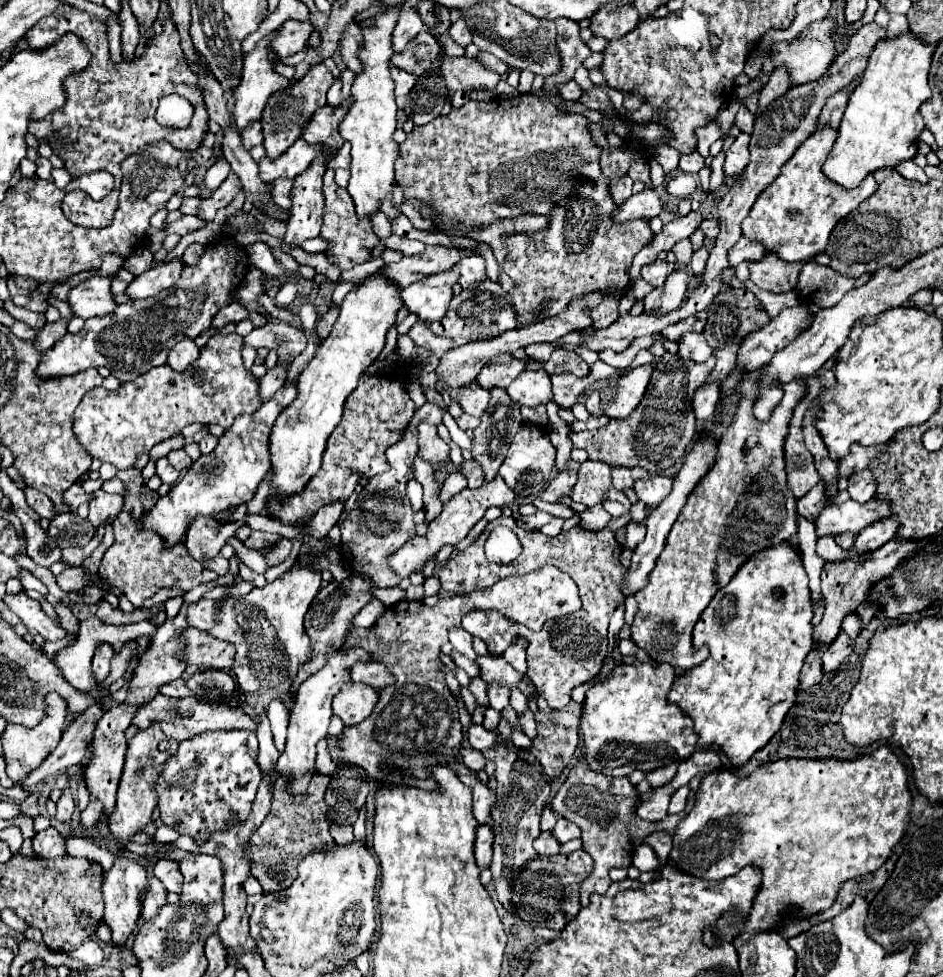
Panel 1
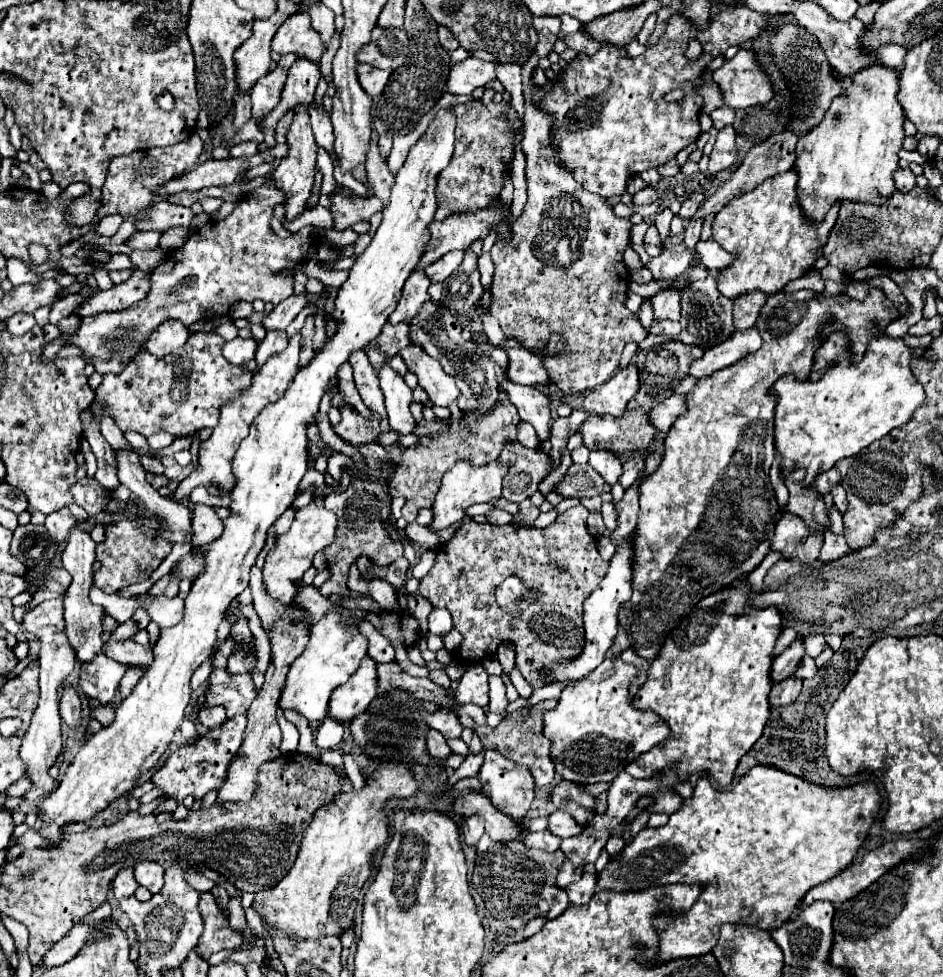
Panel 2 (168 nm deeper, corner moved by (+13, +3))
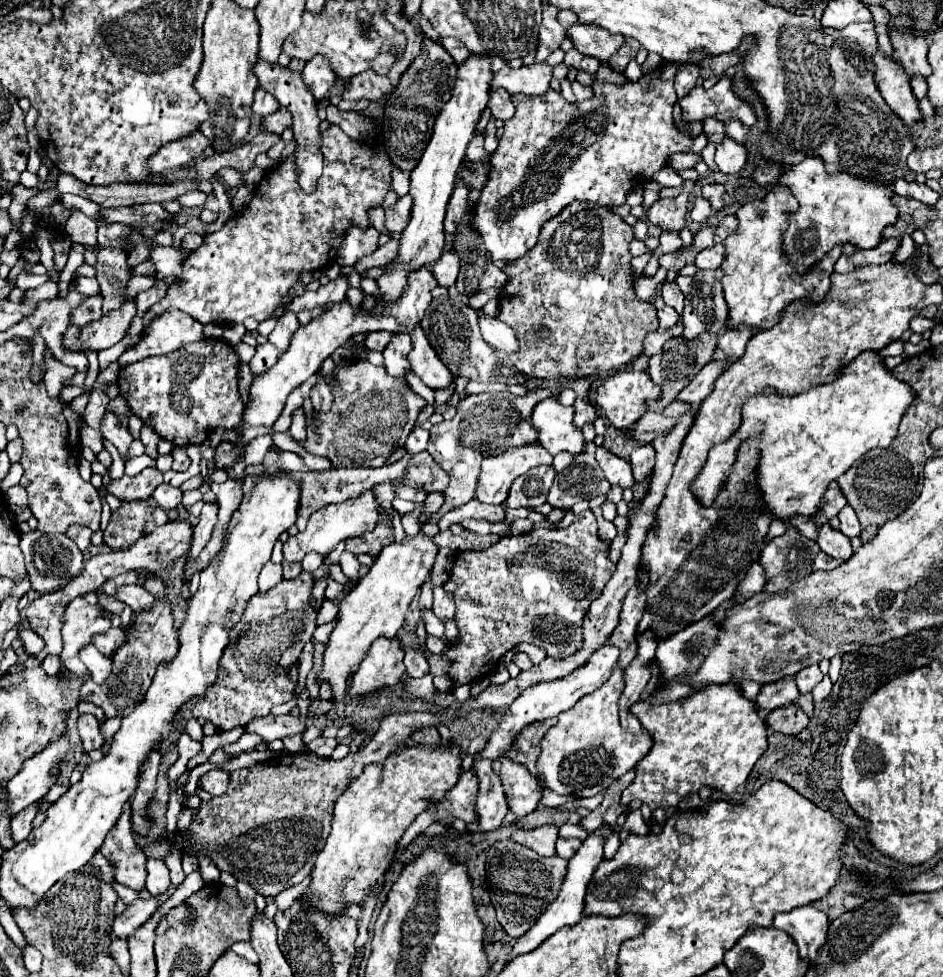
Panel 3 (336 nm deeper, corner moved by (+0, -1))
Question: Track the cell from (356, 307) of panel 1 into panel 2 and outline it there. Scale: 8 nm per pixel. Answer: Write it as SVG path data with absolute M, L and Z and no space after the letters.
M442 108L428 132L410 148L404 166L396 174L390 206L384 208L382 224L366 252L358 256L348 280L338 288L332 312L336 324L334 334L326 336L322 350L314 354L308 366L298 370L284 398L268 404L252 422L250 434L242 440L232 462L232 472L236 474L236 486L230 494L232 514L224 520L222 536L204 548L206 568L202 576L192 582L182 622L160 632L154 648L154 664L146 668L132 694L116 708L114 722L84 742L68 766L60 786L40 804L40 814L44 816L40 834L48 838L52 846L62 838L62 824L86 822L100 810L108 808L112 800L132 790L138 778L154 768L174 732L180 728L190 700L190 678L194 670L210 654L226 608L248 586L250 568L266 542L268 528L296 498L298 484L308 468L310 440L306 432L308 426L316 422L318 406L330 380L336 378L338 368L348 362L354 350L364 350L374 338L378 338L400 300L408 274L414 272L420 254L428 244L428 224L434 220L436 212L436 176L452 158L454 126L456 120L452 118L452 112Z

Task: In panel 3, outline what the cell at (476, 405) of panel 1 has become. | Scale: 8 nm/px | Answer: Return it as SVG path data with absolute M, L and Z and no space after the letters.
M421 326L413 328L411 338L413 338L413 350L409 352L411 370L433 390L449 386L449 382L453 380L453 374L437 358L435 350L429 346L429 340L425 338L425 332L421 330Z

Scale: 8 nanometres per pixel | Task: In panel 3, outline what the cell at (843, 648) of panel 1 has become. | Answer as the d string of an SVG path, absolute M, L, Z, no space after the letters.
M815 664L815 666L809 666L809 668L801 670L801 672L795 676L795 682L797 682L799 692L801 692L801 694L807 694L807 692L813 690L815 684L821 682L821 678L823 678L823 674L821 674L819 666Z

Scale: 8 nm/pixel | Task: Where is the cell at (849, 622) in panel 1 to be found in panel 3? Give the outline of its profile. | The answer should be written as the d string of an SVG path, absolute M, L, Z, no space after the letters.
M825 676L823 680L821 680L821 684L817 684L813 690L811 690L811 694L813 694L813 704L815 702L821 702L823 698L827 698L827 694L831 692L831 680L829 680L829 676Z

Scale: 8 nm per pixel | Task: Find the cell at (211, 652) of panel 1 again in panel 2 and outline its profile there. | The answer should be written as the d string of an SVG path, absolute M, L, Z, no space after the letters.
M140 630L140 634L136 634L136 638L130 638L128 642L122 642L116 646L104 644L102 652L120 664L132 662L132 664L140 664L140 666L144 664L148 668L148 664L152 666L152 662L154 662L154 644L150 642L146 630Z

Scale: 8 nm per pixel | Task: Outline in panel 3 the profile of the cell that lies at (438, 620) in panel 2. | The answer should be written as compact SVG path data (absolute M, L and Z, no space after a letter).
M437 586L433 590L433 612L441 620L451 620L455 614L455 602L449 592L443 590L443 586Z

